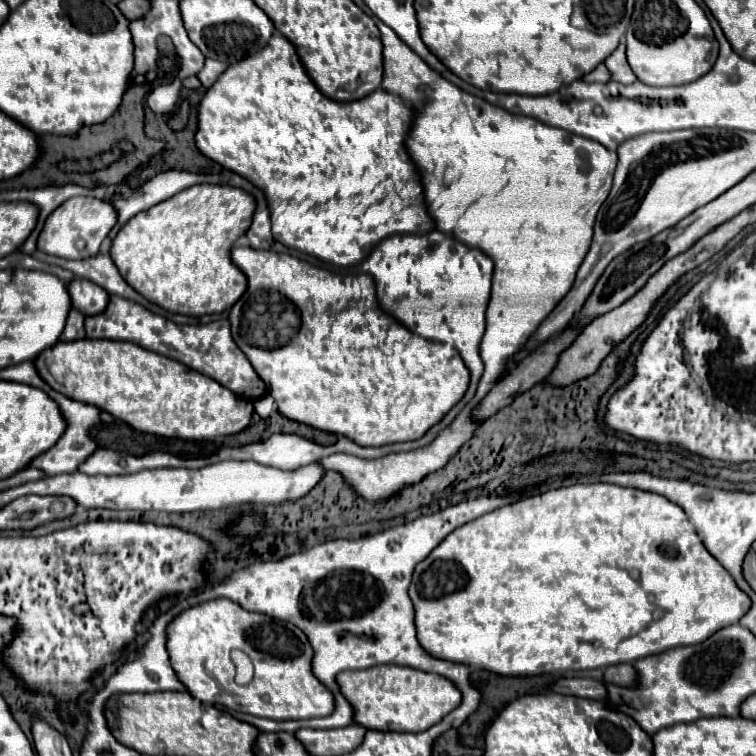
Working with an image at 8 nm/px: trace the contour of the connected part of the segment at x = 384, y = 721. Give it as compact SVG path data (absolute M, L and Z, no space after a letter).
M379 665L363 671L343 671L335 681L353 707L353 723L375 731L419 733L439 723L461 703L461 693L449 679L411 667Z

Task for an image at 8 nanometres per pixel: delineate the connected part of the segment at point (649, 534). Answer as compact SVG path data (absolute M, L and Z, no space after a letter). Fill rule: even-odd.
M577 483L569 487L551 489L543 495L535 495L529 499L521 499L517 503L499 507L491 513L477 517L475 521L465 523L451 531L413 571L413 579L409 585L409 597L415 609L415 629L421 647L433 655L435 659L445 659L453 663L463 663L471 667L479 667L503 677L519 677L519 675L541 675L541 673L557 673L557 671L585 671L599 669L617 663L631 663L641 657L649 657L679 645L695 645L703 639L711 637L719 627L727 627L737 623L751 607L749 597L735 585L725 567L711 557L711 553L703 547L699 535L691 527L685 511L671 503L669 499L641 491L627 489L609 483Z

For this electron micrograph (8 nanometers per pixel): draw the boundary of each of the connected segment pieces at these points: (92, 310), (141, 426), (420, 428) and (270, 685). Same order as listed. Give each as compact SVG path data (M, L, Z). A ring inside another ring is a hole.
M79 277L67 283L67 293L71 295L73 309L81 311L83 315L97 315L99 311L103 311L103 307L107 307L109 299L109 295L101 287L95 287L95 283Z
M79 339L79 341L59 341L33 361L37 373L43 381L51 385L51 389L83 403L91 403L93 407L111 413L113 417L129 423L137 431L163 435L163 437L179 437L193 441L209 441L215 437L225 437L243 431L251 423L253 403L241 397L235 397L229 389L209 379L207 375L189 369L187 365L169 359L165 355L153 353L129 341L111 341L111 339Z
M233 247L231 249L231 261L233 265L237 265L245 277L247 277L247 289L241 295L241 299L231 307L229 311L229 323L231 323L231 333L233 333L233 341L237 343L237 347L245 353L245 357L249 359L249 363L253 365L253 369L257 371L257 375L265 381L269 395L275 399L277 411L297 423L305 423L309 427L321 429L321 431L329 431L329 433L339 433L349 437L351 441L359 443L361 447L379 447L379 445L387 445L387 443L399 443L399 441L413 441L419 439L431 425L435 425L467 391L469 385L469 371L461 359L461 355L455 351L455 347L447 345L447 343L437 343L437 341L429 341L423 339L415 333L411 333L409 329L401 327L401 323L397 323L391 315L387 315L385 311L381 311L377 297L375 297L375 285L373 279L367 273L353 273L353 275L335 275L327 269L319 269L307 261L301 261L297 257L291 257L287 253L275 253L275 251L257 251L251 247Z
M211 599L203 601L199 605L193 605L185 611L181 611L169 625L167 625L167 653L171 659L171 667L177 675L177 679L185 685L185 689L199 699L201 703L209 705L221 705L231 711L243 711L257 717L267 719L311 719L311 717L325 717L331 715L335 709L333 695L315 679L311 673L311 657L313 649L305 637L305 633L291 623L267 617L263 613L245 611L237 603L229 599ZM239 649L243 651L253 667L255 675L253 681L245 687L235 683L235 663L231 661L231 651Z

